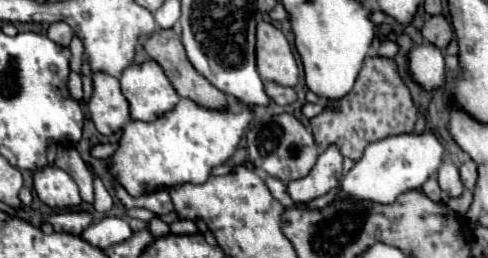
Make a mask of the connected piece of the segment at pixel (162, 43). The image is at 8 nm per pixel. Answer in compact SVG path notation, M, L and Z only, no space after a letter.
M166 29L166 31L154 31L154 33L148 37L148 41L144 43L144 51L146 51L154 61L158 61L158 65L164 69L164 73L168 75L168 79L172 81L172 85L174 85L174 89L176 89L176 93L178 93L180 97L188 97L188 99L192 99L192 101L196 101L198 105L208 107L208 109L224 109L224 107L228 107L226 95L224 95L222 91L218 91L206 77L202 77L202 75L192 67L192 63L190 63L188 57L186 57L186 51L184 51L184 47L182 47L182 43L180 43L180 37L178 37L174 31L170 31L170 29Z

